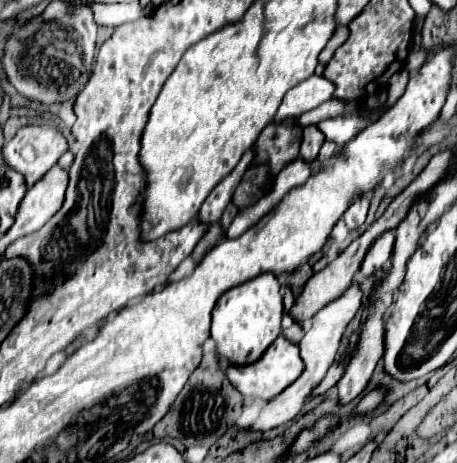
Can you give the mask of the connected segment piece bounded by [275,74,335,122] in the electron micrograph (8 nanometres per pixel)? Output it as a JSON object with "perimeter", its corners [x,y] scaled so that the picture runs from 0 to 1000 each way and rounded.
{"perimeter":[[[685,160],[681,168],[650,181],[646,190],[637,190],[624,203],[602,263],[615,263],[615,255],[632,255],[632,251],[654,255],[659,246],[667,246],[667,242],[694,233],[698,225],[724,216],[729,203],[733,203],[733,181],[724,173],[716,173],[711,164]]]}

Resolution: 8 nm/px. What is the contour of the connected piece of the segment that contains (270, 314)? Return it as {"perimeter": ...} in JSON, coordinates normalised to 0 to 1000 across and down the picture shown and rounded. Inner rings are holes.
{"perimeter":[[[575,587],[554,605],[540,605],[510,626],[484,635],[466,665],[462,730],[475,739],[479,765],[488,765],[501,786],[545,786],[567,773],[580,752],[615,721],[619,683],[619,639],[606,600],[593,587]]]}

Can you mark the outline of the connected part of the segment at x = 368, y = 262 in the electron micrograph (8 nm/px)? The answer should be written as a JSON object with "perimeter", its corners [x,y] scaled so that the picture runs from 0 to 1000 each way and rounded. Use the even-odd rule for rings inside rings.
{"perimeter":[[[847,497],[842,505],[834,505],[816,527],[812,536],[803,540],[794,566],[790,566],[790,579],[786,579],[786,596],[812,596],[821,583],[838,579],[838,570],[856,557],[856,544],[860,544],[860,501]]]}

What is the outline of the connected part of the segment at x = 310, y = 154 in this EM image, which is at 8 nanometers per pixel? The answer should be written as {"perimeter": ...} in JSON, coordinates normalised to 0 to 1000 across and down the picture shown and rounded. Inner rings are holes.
{"perimeter":[[[689,268],[667,272],[663,276],[663,302],[659,302],[659,341],[672,350],[685,346],[698,333],[698,320],[707,307],[711,307],[711,294]]]}

